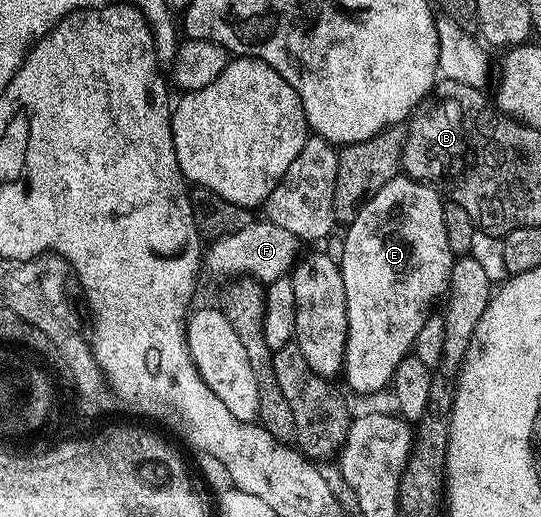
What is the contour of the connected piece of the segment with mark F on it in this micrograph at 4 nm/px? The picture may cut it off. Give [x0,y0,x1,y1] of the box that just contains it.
[202,219,302,283]

